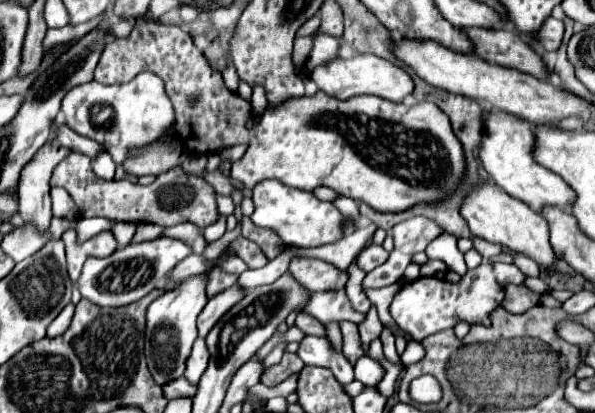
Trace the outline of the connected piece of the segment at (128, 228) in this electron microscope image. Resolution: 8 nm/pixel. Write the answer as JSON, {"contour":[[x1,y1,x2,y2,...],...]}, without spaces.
{"contour":[[119,223,111,229,111,232,115,235,119,247,124,247,131,242,135,232,135,225,133,223]]}

